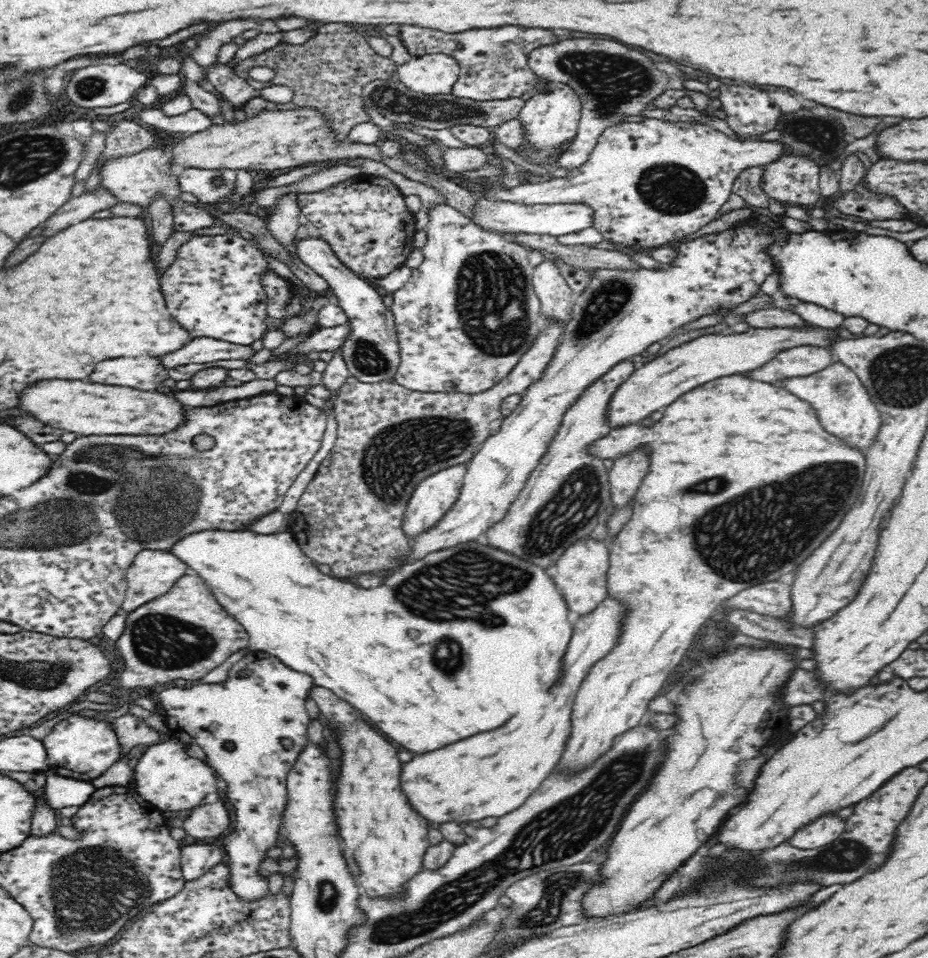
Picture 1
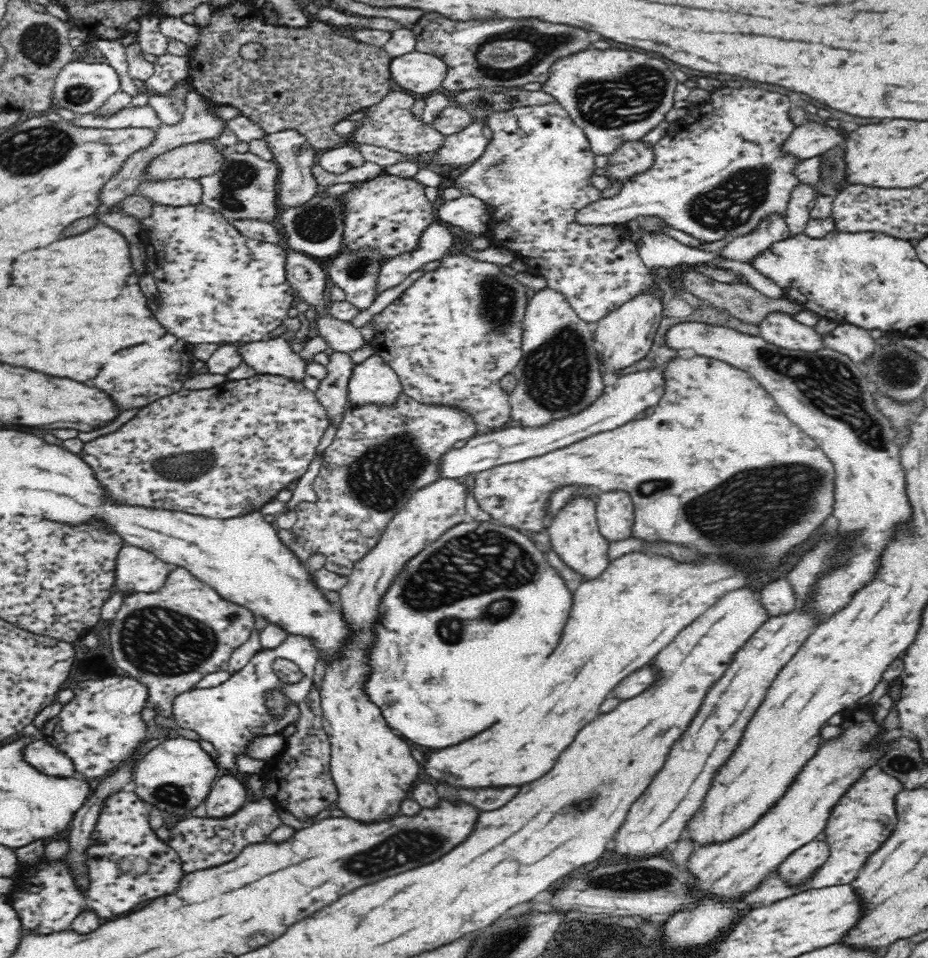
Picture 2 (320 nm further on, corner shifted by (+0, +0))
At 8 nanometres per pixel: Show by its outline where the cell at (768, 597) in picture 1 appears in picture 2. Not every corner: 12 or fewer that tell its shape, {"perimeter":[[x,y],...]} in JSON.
{"perimeter":[[787,579],[770,582],[759,597],[770,617],[790,614],[797,598]]}

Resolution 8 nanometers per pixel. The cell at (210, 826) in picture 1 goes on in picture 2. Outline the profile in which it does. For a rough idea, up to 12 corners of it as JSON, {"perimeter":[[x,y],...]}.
{"perimeter":[[232,774],[212,785],[206,814],[232,816],[246,803],[246,783]]}

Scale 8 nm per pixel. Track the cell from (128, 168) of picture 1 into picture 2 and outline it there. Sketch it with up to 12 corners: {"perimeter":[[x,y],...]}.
{"perimeter":[[199,179],[144,181],[138,194],[166,206],[201,202]]}

